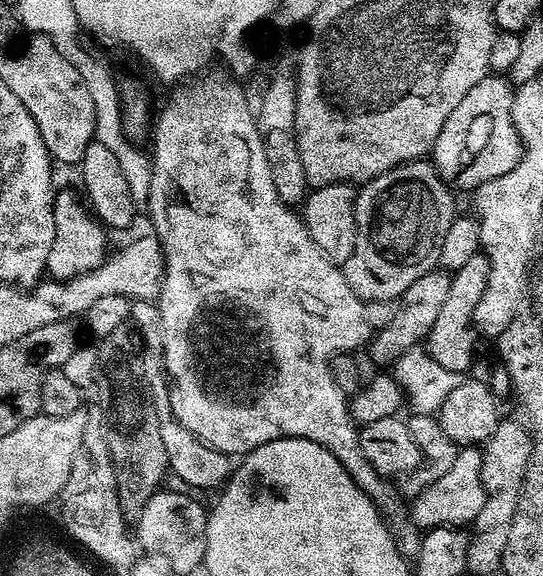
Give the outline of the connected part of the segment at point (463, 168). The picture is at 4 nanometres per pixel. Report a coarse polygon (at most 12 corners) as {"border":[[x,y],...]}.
{"border":[[490,73],[446,117],[430,162],[472,193],[525,146],[513,84]]}

